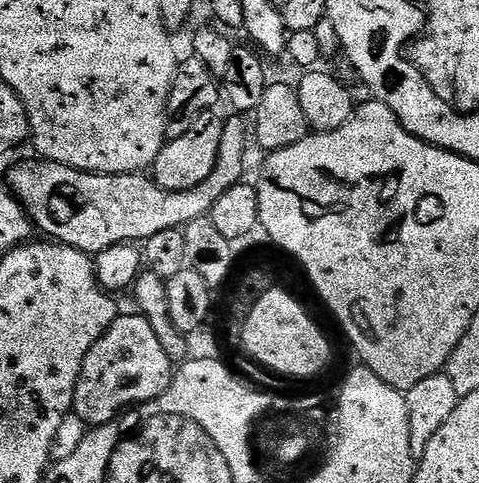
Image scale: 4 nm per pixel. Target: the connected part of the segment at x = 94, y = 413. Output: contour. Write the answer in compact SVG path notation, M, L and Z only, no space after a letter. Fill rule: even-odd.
M131 313L125 318L117 317L115 324L92 345L82 364L72 409L89 428L105 426L121 412L141 402L154 401L172 383L174 363L158 344L154 328L139 313Z

